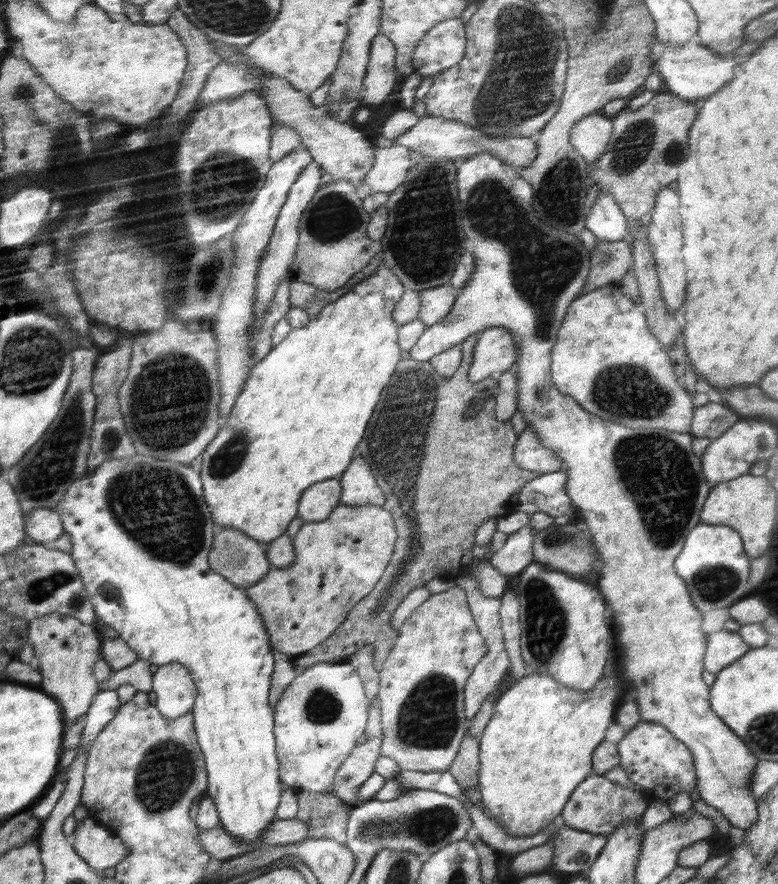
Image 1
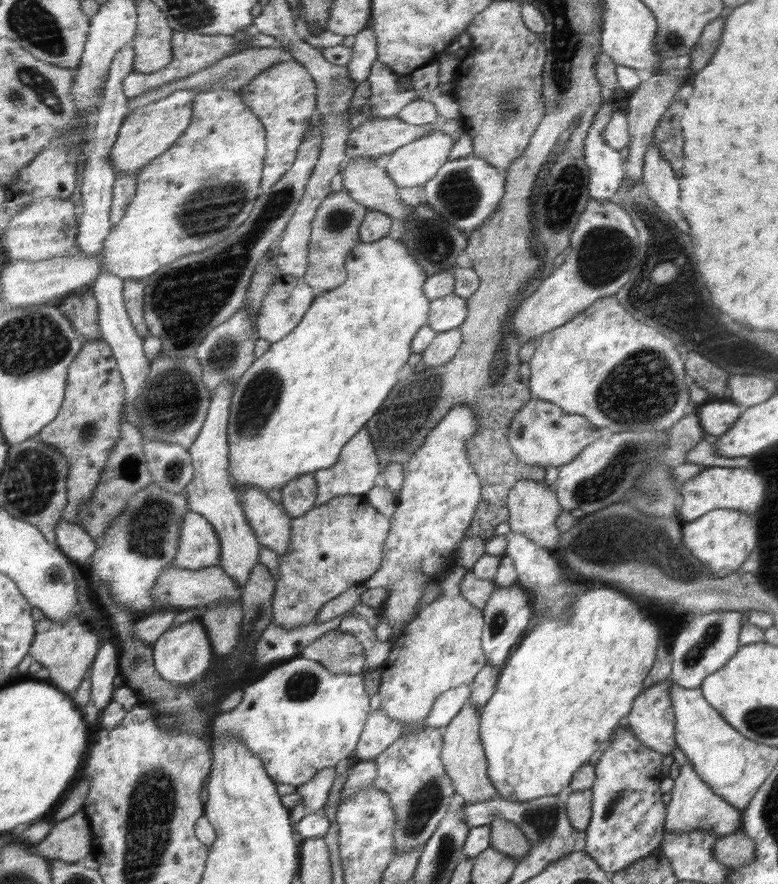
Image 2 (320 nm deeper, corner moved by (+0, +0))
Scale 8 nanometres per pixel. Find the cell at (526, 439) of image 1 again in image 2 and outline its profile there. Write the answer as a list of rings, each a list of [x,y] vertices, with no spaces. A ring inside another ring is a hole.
[[[534,398],[519,410],[512,422],[511,446],[520,460],[530,466],[562,467],[598,440],[600,429],[581,414],[570,414],[557,404]]]

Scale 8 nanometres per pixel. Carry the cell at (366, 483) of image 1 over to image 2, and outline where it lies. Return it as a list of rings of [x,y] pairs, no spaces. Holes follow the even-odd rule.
[[[366,428],[360,430],[360,434],[356,434],[356,438],[352,438],[352,442],[348,442],[348,446],[344,445],[343,447],[344,458],[340,458],[340,462],[336,461],[336,466],[314,472],[316,487],[319,488],[316,507],[333,501],[337,497],[366,495],[372,488],[375,488],[375,478],[381,473],[382,467],[380,466],[376,446],[372,442],[371,434],[368,434],[368,430]]]

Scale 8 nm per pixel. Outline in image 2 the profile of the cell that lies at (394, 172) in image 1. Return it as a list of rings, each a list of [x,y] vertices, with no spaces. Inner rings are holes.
[[[432,132],[390,153],[387,173],[399,187],[423,185],[449,160],[455,140],[444,132]]]

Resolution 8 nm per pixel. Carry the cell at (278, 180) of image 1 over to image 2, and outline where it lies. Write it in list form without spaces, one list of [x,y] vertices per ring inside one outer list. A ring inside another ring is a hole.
[[[370,26],[354,35],[354,38],[353,56],[346,67],[349,70],[349,77],[357,86],[367,80],[372,64],[379,59],[379,52],[378,38]]]

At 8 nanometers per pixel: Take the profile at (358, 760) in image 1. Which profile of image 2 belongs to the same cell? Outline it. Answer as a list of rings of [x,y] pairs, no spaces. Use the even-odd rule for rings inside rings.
[[[334,768],[322,770],[316,777],[312,777],[310,781],[297,787],[295,792],[302,796],[302,802],[308,812],[315,813],[323,808],[328,798],[336,771]]]

